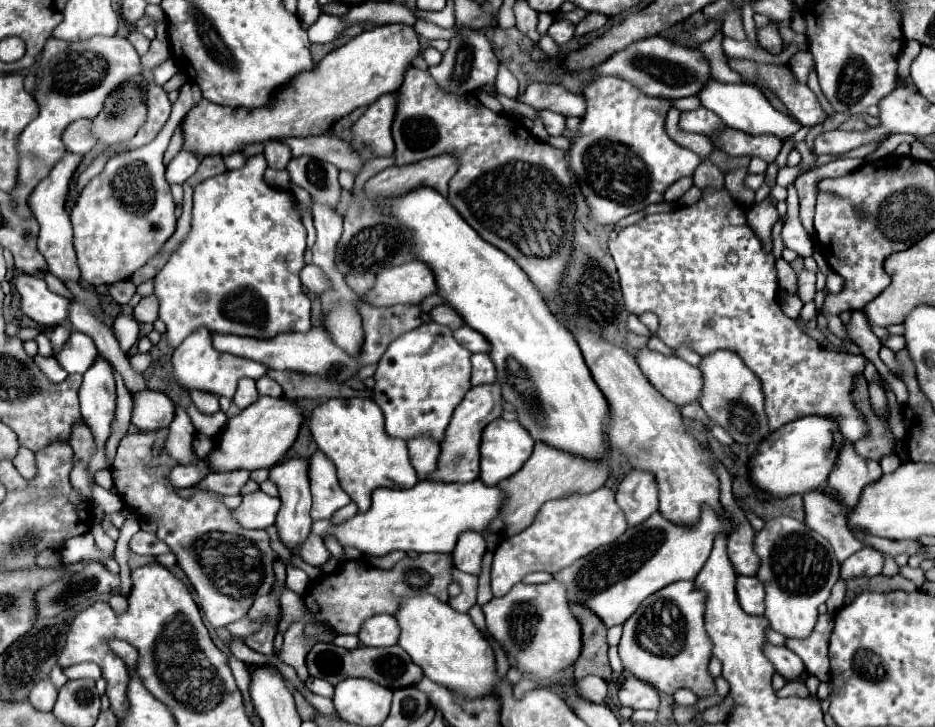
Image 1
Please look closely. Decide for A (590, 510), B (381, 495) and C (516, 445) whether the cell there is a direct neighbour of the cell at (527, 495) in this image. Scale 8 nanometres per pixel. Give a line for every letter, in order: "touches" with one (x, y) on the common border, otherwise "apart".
A: touches (548, 502)
B: touches (504, 500)
C: touches (521, 467)

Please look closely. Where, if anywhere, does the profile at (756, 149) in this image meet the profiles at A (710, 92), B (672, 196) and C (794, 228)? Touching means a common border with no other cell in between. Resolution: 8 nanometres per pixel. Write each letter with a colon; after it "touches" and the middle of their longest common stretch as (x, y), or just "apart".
A: touches (753, 134)
B: apart
C: apart

